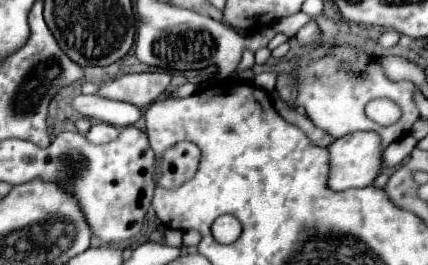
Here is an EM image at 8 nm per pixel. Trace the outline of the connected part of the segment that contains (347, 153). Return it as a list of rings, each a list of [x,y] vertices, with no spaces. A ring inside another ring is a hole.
[[[356,131],[342,139],[336,139],[330,151],[330,189],[344,191],[350,187],[368,187],[374,183],[378,173],[382,171],[382,143],[378,133],[372,131]]]

